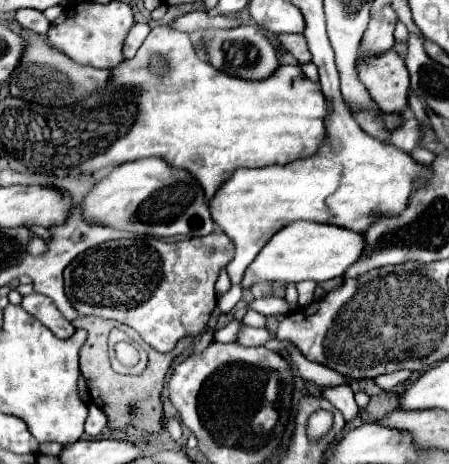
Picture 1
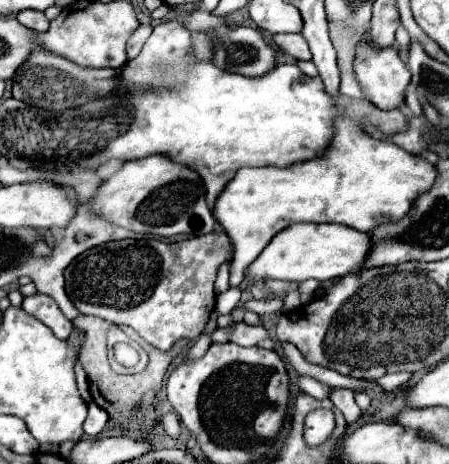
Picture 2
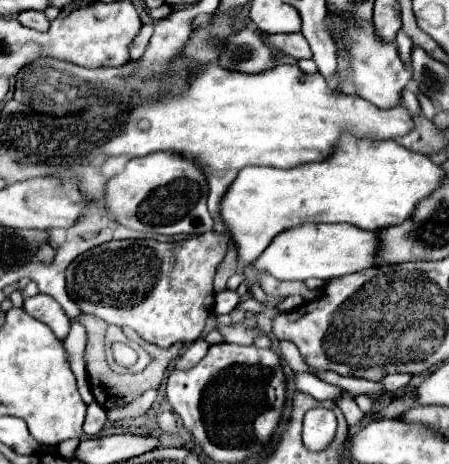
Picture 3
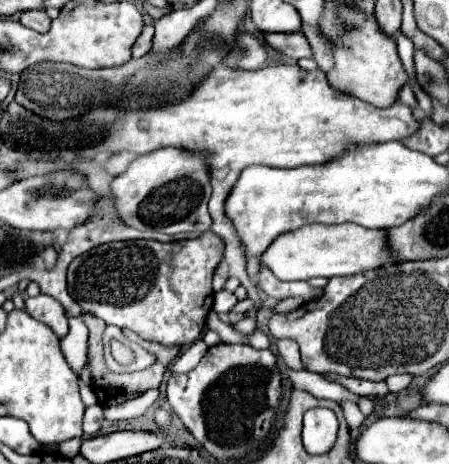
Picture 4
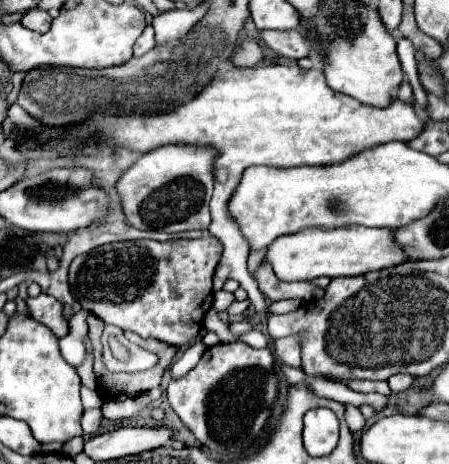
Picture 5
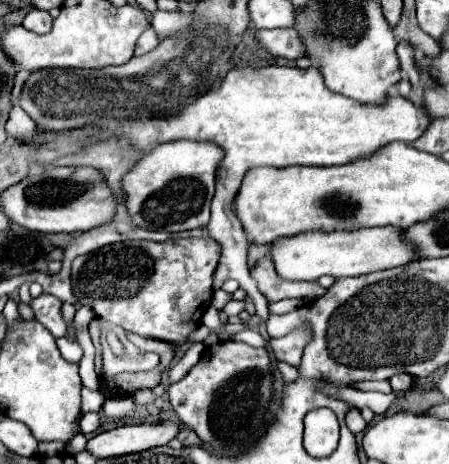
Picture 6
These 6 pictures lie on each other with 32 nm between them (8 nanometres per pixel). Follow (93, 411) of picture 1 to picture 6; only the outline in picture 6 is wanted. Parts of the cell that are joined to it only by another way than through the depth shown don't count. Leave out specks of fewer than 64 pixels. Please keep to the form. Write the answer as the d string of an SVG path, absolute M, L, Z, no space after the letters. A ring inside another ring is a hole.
M90 412L90 414L86 414L86 416L80 420L80 430L82 430L82 434L92 434L92 432L96 432L98 426L100 426L98 412Z

